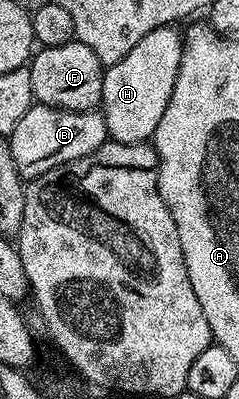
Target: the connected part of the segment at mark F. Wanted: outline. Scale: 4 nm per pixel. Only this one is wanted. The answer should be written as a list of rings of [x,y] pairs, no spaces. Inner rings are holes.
[[[73,40],[37,49],[27,69],[32,97],[39,105],[54,106],[57,110],[94,110],[99,107],[105,67],[86,44]]]

